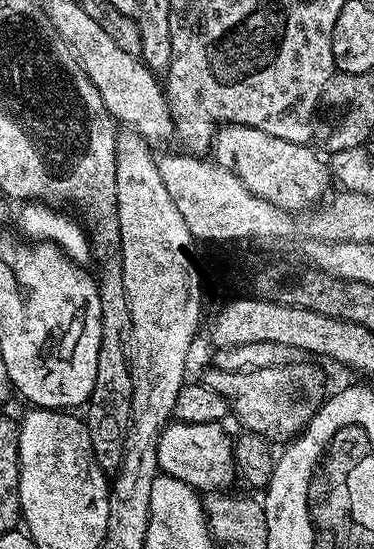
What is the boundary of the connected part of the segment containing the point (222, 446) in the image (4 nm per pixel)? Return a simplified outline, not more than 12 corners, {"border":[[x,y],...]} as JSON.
{"border":[[219,422],[163,427],[161,473],[199,493],[238,476],[233,437]]}

